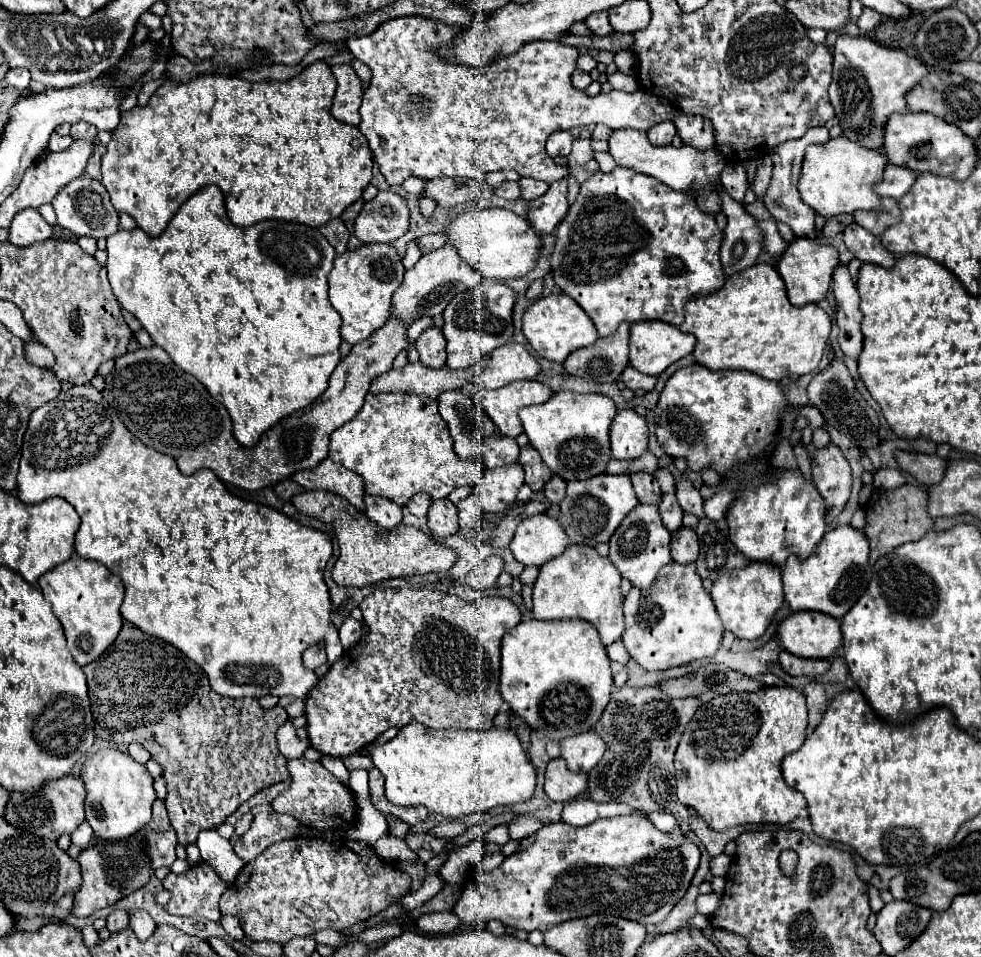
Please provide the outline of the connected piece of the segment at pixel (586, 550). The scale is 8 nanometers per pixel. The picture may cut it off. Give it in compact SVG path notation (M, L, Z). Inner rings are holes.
M569 545L563 555L547 561L539 569L533 585L535 619L585 619L595 625L603 645L611 645L623 635L623 593L619 589L621 573L609 557L601 557L589 545Z

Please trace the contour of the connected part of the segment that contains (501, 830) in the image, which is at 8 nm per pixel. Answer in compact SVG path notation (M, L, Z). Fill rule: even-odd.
M499 825L499 827L493 827L491 831L485 833L487 837L487 843L497 843L497 845L505 845L509 841L509 835L507 835L507 825Z

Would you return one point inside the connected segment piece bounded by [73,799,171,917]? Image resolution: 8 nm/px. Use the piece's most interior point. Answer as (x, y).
(110, 872)

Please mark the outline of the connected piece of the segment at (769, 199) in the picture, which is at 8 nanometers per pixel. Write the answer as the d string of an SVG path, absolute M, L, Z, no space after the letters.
M813 127L809 129L801 139L795 141L787 141L783 145L777 145L775 149L771 149L771 159L773 159L773 177L771 177L771 185L763 197L765 207L769 209L769 213L773 217L777 217L777 221L787 223L793 233L797 237L815 237L815 211L801 199L799 189L797 189L797 181L799 181L799 169L803 163L803 155L805 155L805 147L813 145L813 143L825 143L829 139L829 131L825 127Z

